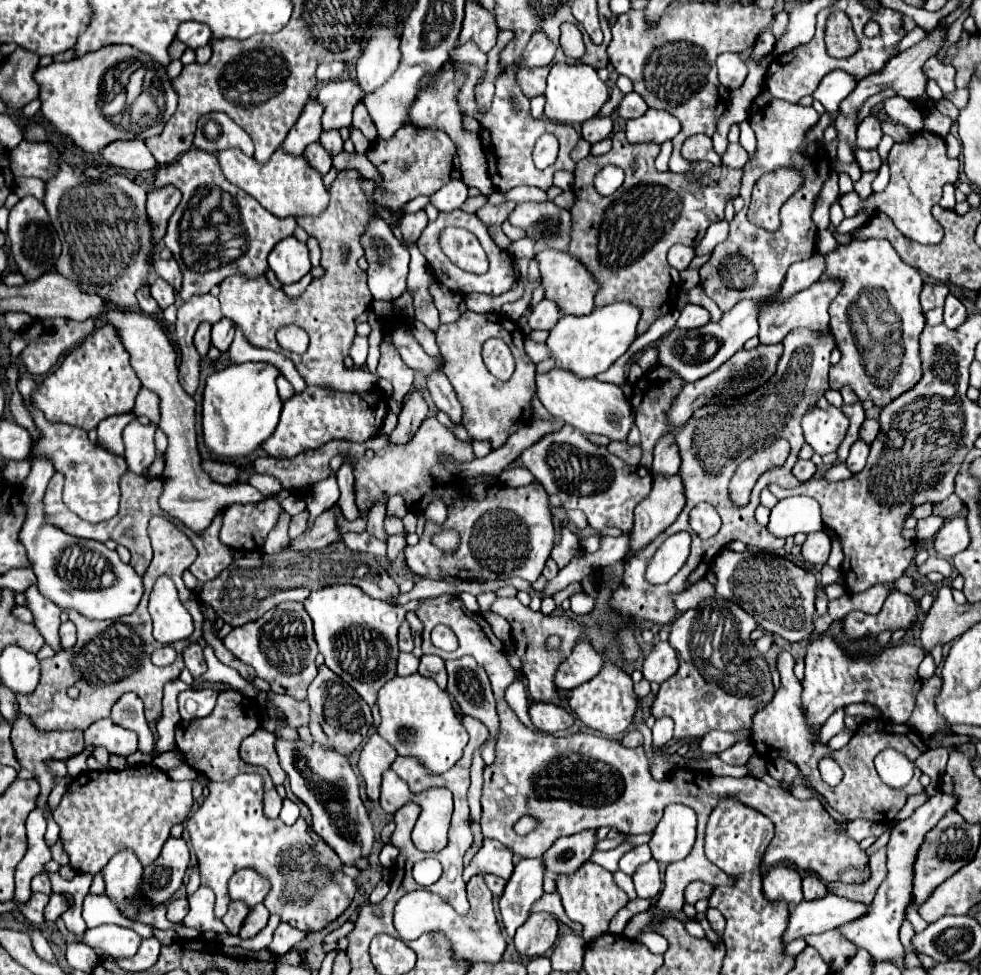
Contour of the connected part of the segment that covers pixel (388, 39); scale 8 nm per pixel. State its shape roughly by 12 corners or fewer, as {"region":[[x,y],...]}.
{"region":[[372,32],[356,64],[366,94],[380,88],[400,62],[398,34]]}

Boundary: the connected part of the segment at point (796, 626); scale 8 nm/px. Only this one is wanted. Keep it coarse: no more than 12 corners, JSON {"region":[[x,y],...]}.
{"region":[[722,550],[716,594],[766,632],[814,632],[816,578],[776,554]]}

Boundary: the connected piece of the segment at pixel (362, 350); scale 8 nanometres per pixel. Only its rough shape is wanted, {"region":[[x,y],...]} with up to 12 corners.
{"region":[[356,336],[350,356],[356,366],[366,364],[368,342]]}

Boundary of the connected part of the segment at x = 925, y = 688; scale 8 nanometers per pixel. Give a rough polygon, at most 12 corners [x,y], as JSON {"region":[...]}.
{"region":[[942,680],[922,682],[908,726],[926,738],[948,728],[934,710]]}

